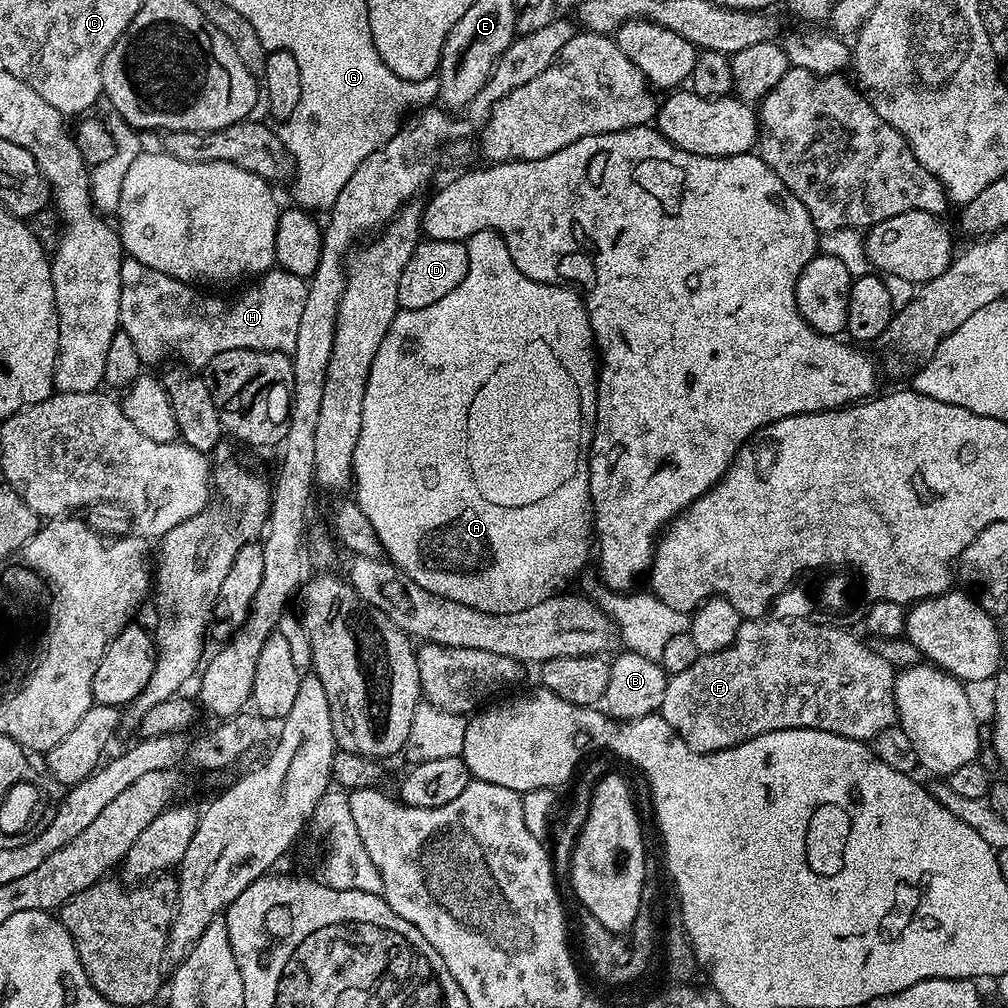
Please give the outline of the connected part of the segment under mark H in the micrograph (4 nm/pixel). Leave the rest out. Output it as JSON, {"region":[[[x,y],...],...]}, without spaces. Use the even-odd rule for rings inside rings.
{"region":[[[125,258],[120,271],[120,331],[130,338],[130,342],[134,342],[134,350],[138,350],[138,358],[144,366],[160,364],[167,356],[177,356],[180,359],[177,361],[193,370],[200,370],[207,366],[214,354],[239,348],[291,354],[298,342],[302,309],[308,301],[308,280],[276,266],[271,272],[253,279],[249,284],[252,285],[229,300],[224,296],[207,296],[204,293],[207,291],[189,284],[187,280],[167,276],[162,274],[162,270],[154,270],[154,266]]]}

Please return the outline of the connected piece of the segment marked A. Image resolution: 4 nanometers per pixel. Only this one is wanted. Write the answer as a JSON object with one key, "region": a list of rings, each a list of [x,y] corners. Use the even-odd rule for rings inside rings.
{"region":[[[491,230],[476,232],[466,242],[469,252],[469,272],[457,289],[451,290],[447,297],[431,303],[420,310],[401,310],[397,312],[394,322],[390,322],[390,330],[386,330],[384,346],[374,354],[374,362],[370,366],[370,378],[366,382],[366,394],[362,398],[362,428],[358,434],[358,446],[352,459],[352,475],[355,477],[354,499],[357,506],[370,518],[370,526],[374,526],[374,534],[380,539],[387,559],[401,568],[411,580],[418,582],[422,590],[430,590],[430,594],[438,594],[442,598],[452,600],[452,584],[460,584],[460,576],[468,576],[468,584],[476,584],[476,592],[484,592],[484,584],[492,584],[492,576],[524,576],[524,600],[533,600],[535,604],[546,598],[557,595],[560,588],[588,560],[588,543],[594,540],[594,517],[592,514],[592,499],[586,469],[588,454],[592,451],[592,431],[596,425],[596,377],[598,375],[598,353],[592,339],[592,327],[588,312],[584,308],[584,299],[574,288],[563,284],[543,284],[534,282],[534,278],[526,278],[518,266],[514,266],[514,258],[510,258],[510,250],[499,232]]]}

